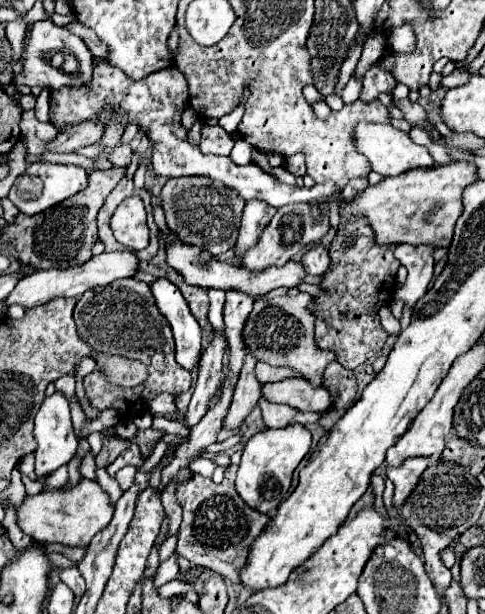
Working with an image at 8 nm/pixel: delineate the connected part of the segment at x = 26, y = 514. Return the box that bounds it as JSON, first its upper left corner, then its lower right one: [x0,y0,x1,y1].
[16,480,114,548]

